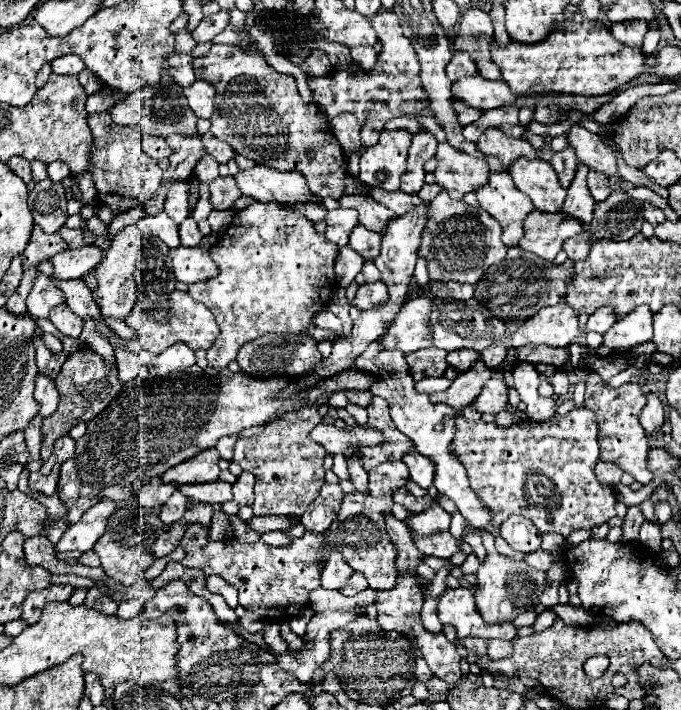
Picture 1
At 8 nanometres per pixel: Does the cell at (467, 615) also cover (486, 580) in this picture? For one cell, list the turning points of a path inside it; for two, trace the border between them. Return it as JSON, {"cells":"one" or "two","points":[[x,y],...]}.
{"cells":"two","points":[[474,594],[479,613],[481,613],[482,618],[485,619],[487,623],[501,622],[502,620],[514,620]]}

